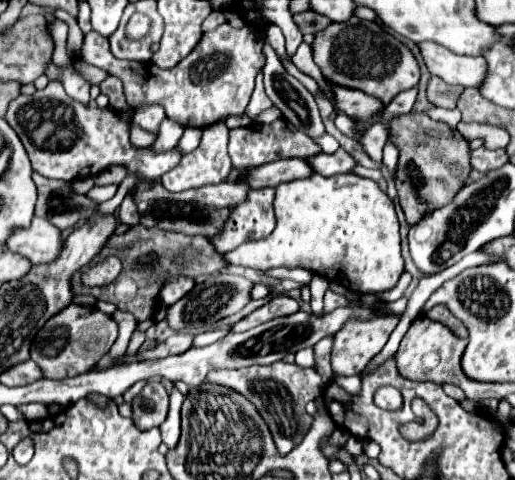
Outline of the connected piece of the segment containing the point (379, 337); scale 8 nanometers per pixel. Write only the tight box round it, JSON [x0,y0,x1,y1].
[331,316,399,376]

